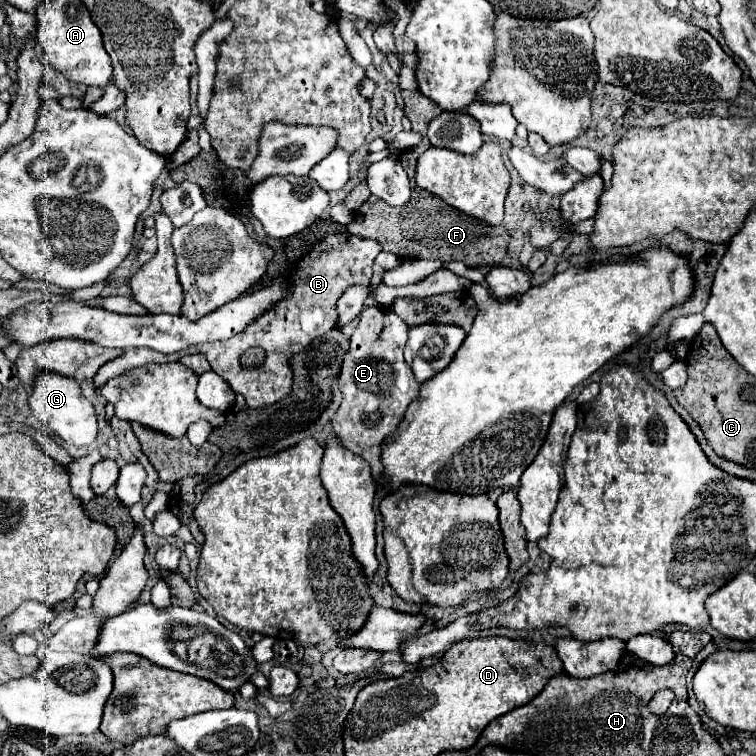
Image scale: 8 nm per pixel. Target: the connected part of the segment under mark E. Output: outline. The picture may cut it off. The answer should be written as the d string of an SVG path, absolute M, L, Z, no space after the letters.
M369 307L361 313L361 321L351 335L349 351L343 357L339 373L339 389L343 393L343 403L337 409L331 425L341 437L343 445L369 461L373 479L379 479L383 465L379 461L383 439L397 429L405 409L419 395L417 379L403 359L403 347L407 341L405 321L391 309Z

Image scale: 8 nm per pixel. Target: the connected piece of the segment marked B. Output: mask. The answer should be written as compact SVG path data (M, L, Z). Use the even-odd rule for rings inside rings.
M349 233L329 235L325 241L315 245L311 253L307 253L293 273L295 289L283 299L273 311L259 317L253 325L241 331L237 337L231 337L223 343L203 343L197 345L197 351L207 355L211 369L221 376L235 393L243 395L247 405L257 409L265 405L273 405L279 399L287 397L291 391L291 369L289 357L299 353L305 345L309 345L317 335L333 329L337 321L337 299L345 293L349 285L371 285L373 263L381 247L373 239L361 239ZM249 347L263 347L267 353L265 365L261 369L241 369L239 357L241 351Z

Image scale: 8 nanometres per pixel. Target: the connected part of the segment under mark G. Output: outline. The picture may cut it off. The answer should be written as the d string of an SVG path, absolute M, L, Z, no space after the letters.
M41 373L29 393L29 409L31 413L47 423L63 441L69 445L91 445L97 437L97 419L93 405L83 397L81 387L71 377L61 377L57 373Z

